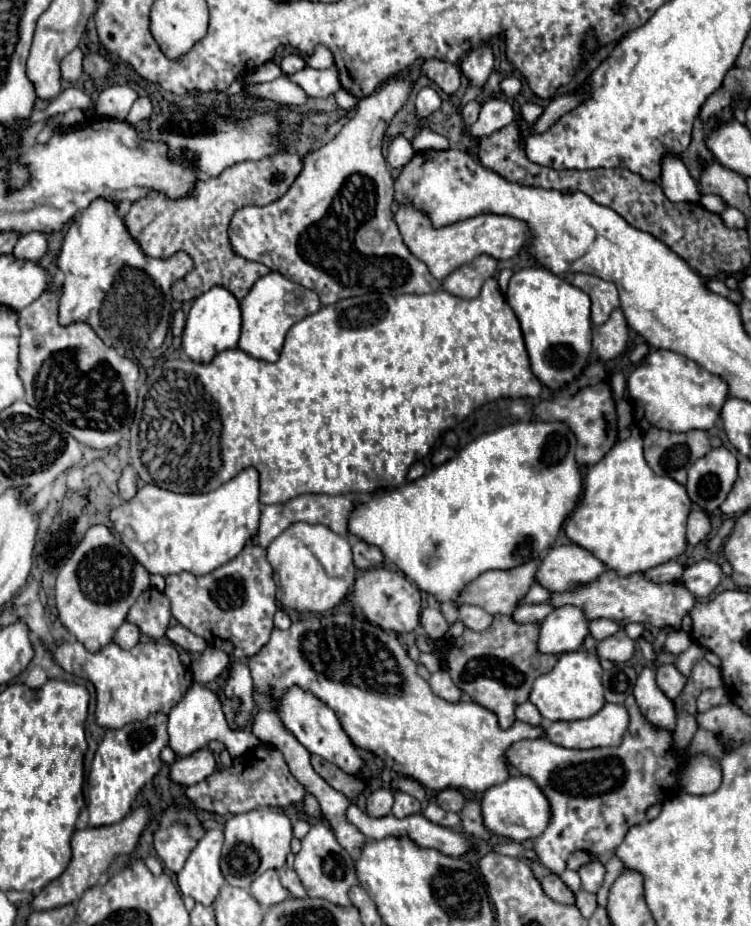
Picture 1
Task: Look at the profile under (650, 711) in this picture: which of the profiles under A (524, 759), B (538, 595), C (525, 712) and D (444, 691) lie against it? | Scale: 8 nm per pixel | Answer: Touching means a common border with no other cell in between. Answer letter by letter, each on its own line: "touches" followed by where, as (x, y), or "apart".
A: touches (647, 718)
B: apart
C: apart
D: apart

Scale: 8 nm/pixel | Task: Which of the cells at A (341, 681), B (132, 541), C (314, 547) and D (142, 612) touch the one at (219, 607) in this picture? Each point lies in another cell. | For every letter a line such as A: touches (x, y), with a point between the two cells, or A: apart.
A: touches (263, 645)
B: touches (209, 571)
C: touches (272, 577)
D: touches (169, 602)

